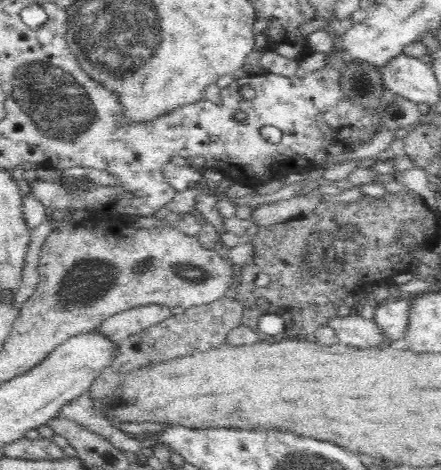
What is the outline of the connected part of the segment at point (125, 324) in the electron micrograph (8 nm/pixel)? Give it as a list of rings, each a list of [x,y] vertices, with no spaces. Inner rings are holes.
[[[159,303],[130,308],[110,316],[96,330],[122,341],[125,337],[165,322],[173,314],[171,309],[170,306]]]

